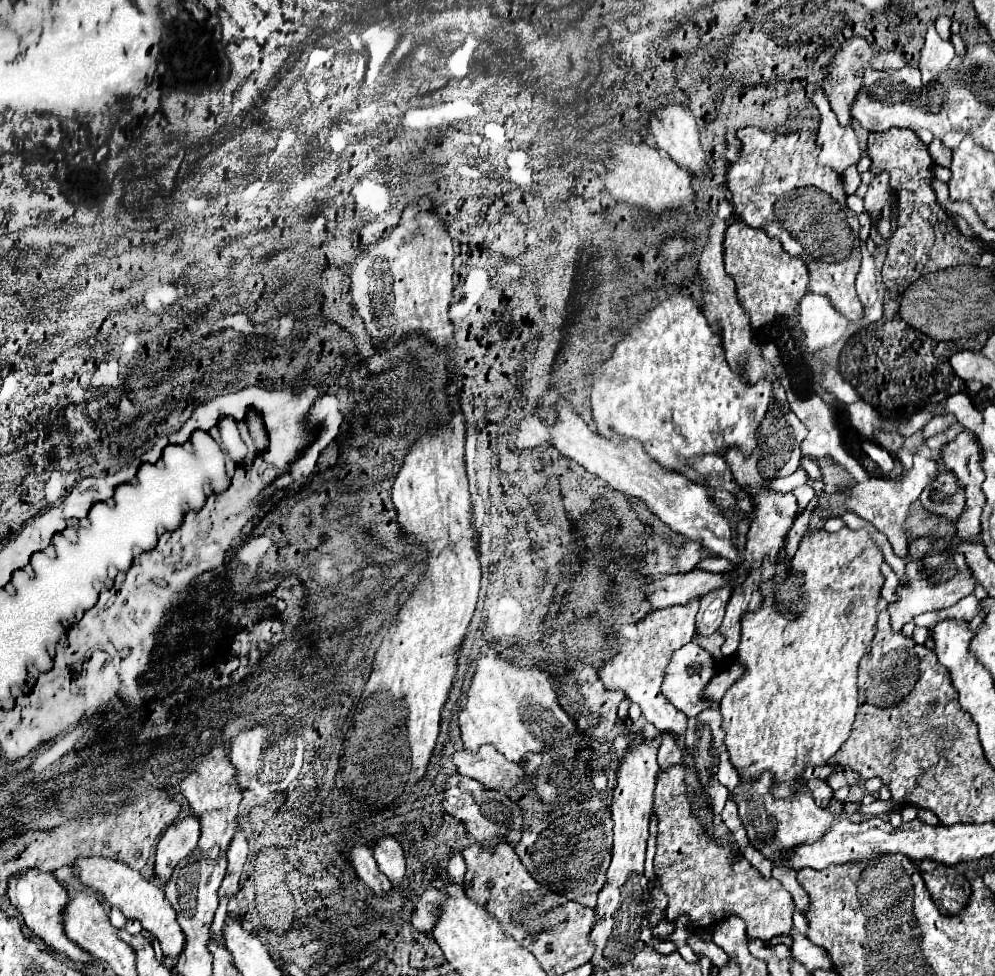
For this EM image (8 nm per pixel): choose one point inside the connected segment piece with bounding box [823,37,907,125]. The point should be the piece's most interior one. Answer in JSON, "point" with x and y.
{"point":[846,68]}

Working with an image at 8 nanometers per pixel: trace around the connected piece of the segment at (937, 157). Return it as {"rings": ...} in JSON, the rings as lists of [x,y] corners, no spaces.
{"rings":[[[937,137],[927,145],[931,159],[941,165],[941,167],[949,167],[951,165],[951,151],[945,149],[945,145],[941,145],[941,141],[937,141]]]}

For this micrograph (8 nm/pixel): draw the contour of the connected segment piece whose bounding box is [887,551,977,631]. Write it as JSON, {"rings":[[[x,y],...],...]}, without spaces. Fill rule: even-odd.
{"rings":[[[935,553],[927,557],[923,563],[927,565],[925,571],[919,571],[919,561],[909,561],[907,563],[907,575],[909,575],[909,585],[899,585],[897,603],[889,603],[887,609],[891,613],[891,627],[893,631],[901,631],[901,627],[909,621],[913,621],[917,615],[927,613],[927,611],[939,611],[945,607],[955,605],[959,599],[967,597],[973,593],[977,581],[965,561],[963,553]]]}

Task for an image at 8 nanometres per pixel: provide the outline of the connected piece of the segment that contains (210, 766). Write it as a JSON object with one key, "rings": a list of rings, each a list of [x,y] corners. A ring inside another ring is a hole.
{"rings":[[[215,745],[209,751],[209,755],[205,755],[203,761],[195,767],[195,771],[181,781],[181,793],[189,801],[191,813],[197,815],[201,821],[199,851],[207,851],[209,847],[219,845],[221,853],[225,853],[237,827],[237,807],[241,801],[241,787],[237,785],[235,767],[229,763],[223,745]]]}

